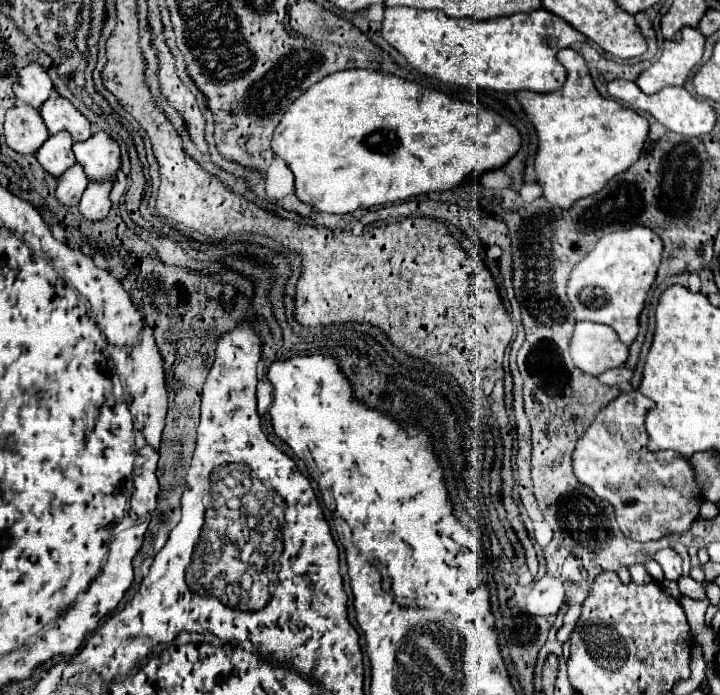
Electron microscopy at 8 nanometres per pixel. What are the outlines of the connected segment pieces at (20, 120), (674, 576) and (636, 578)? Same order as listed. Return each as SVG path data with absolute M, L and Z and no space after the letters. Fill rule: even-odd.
M20 105L20 107L12 107L6 113L4 137L6 137L6 145L16 153L34 155L48 139L48 131L38 111Z
M672 547L660 549L660 551L654 555L654 561L660 563L666 579L678 581L678 577L682 575L682 559L680 559L680 555L678 555Z
M636 564L629 567L632 581L637 584L646 584L652 581L652 577L647 573L643 564Z

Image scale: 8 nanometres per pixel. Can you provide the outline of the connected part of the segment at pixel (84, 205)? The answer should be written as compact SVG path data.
M88 183L80 203L78 203L78 209L82 213L84 219L88 221L100 221L108 215L110 211L110 189L112 189L112 183Z

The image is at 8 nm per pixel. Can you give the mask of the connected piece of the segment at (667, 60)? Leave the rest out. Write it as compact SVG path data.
M692 27L682 29L680 41L666 41L662 57L650 65L638 79L636 85L652 95L668 85L684 85L688 73L700 63L704 53L704 35Z

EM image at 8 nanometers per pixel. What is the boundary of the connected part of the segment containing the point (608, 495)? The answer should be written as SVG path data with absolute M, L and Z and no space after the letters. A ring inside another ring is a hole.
M638 391L622 393L596 415L572 453L576 479L612 503L620 531L634 541L654 541L668 533L686 531L704 501L698 495L688 459L674 451L648 451L644 415L650 407L652 401L638 395Z

